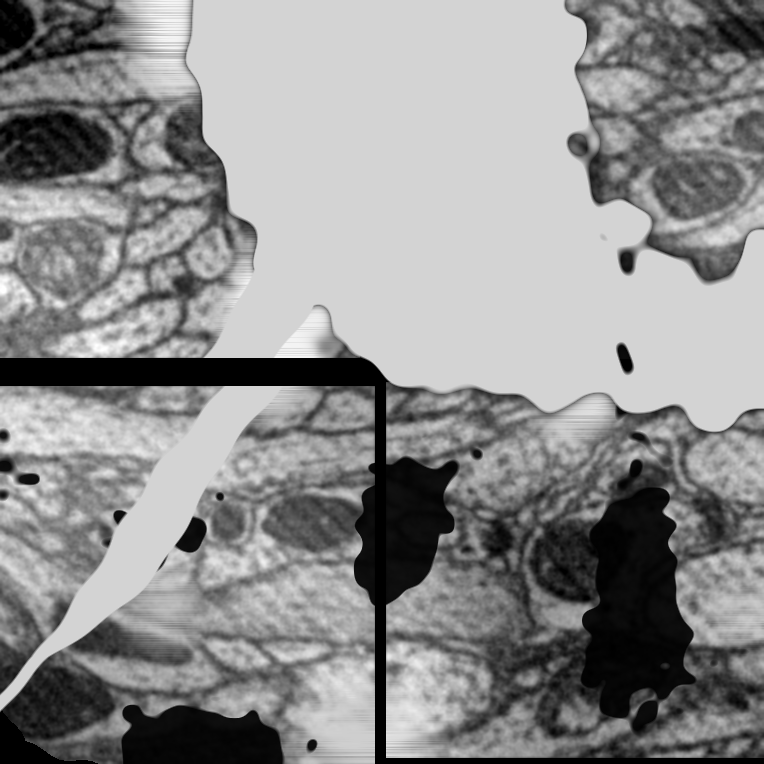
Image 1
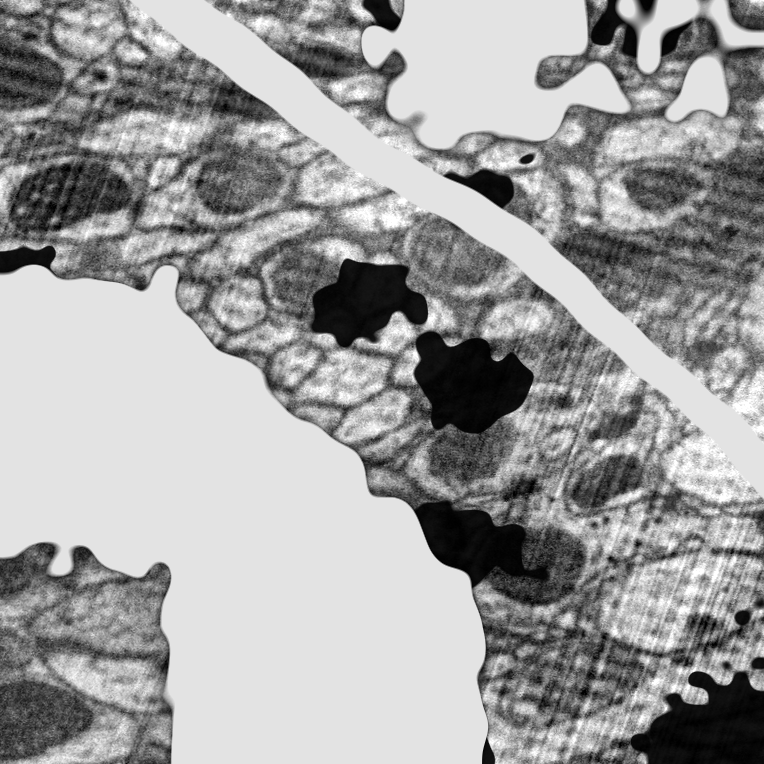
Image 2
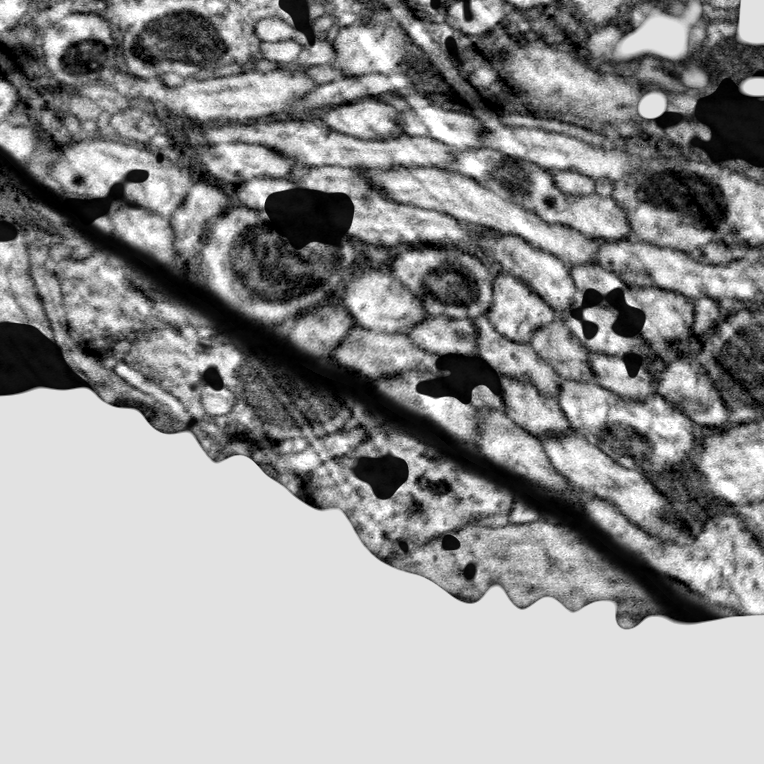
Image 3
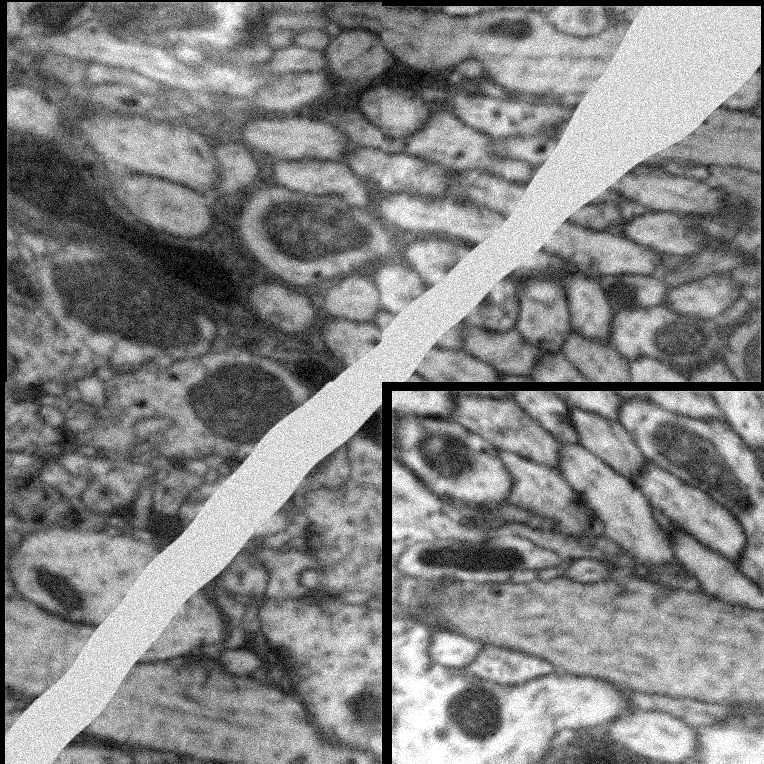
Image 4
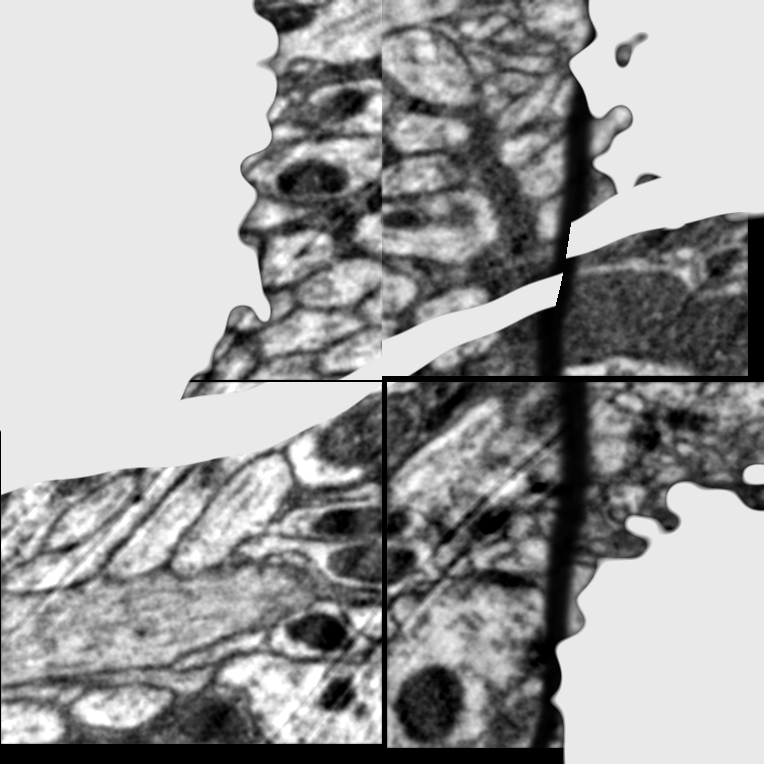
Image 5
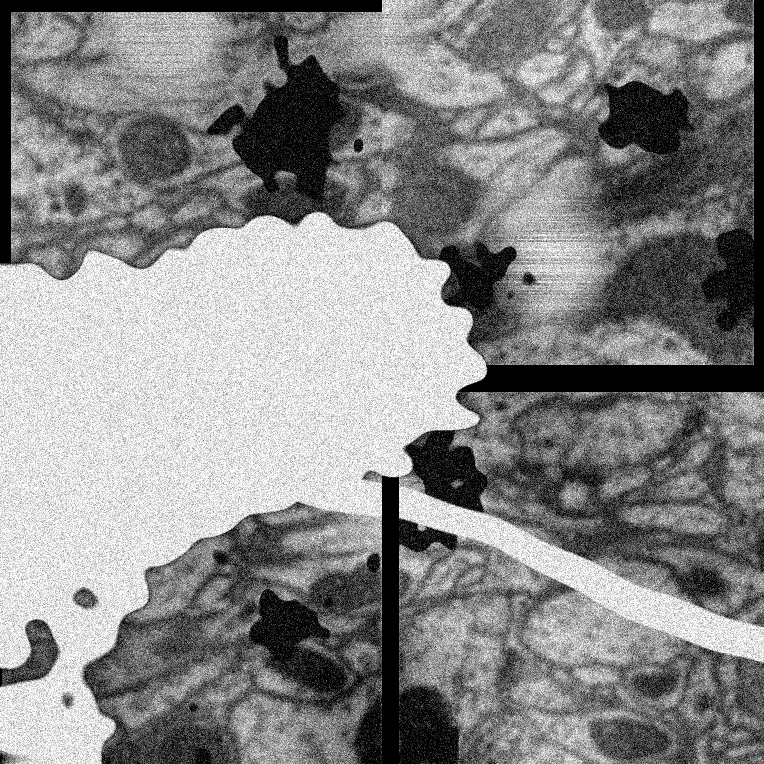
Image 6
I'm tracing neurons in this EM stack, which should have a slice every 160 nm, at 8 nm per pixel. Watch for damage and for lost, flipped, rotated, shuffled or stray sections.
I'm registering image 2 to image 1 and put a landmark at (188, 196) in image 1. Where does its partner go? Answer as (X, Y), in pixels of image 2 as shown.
(226, 248)

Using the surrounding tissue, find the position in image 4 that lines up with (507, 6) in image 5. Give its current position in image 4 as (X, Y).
(260, 21)

